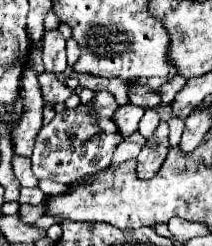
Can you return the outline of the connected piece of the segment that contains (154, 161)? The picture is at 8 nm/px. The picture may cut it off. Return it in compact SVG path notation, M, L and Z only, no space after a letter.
M162 122L156 130L156 134L152 138L146 140L144 150L138 154L136 162L136 176L140 180L150 180L156 176L156 172L162 166L162 160L166 158L166 150L168 148L168 124Z

